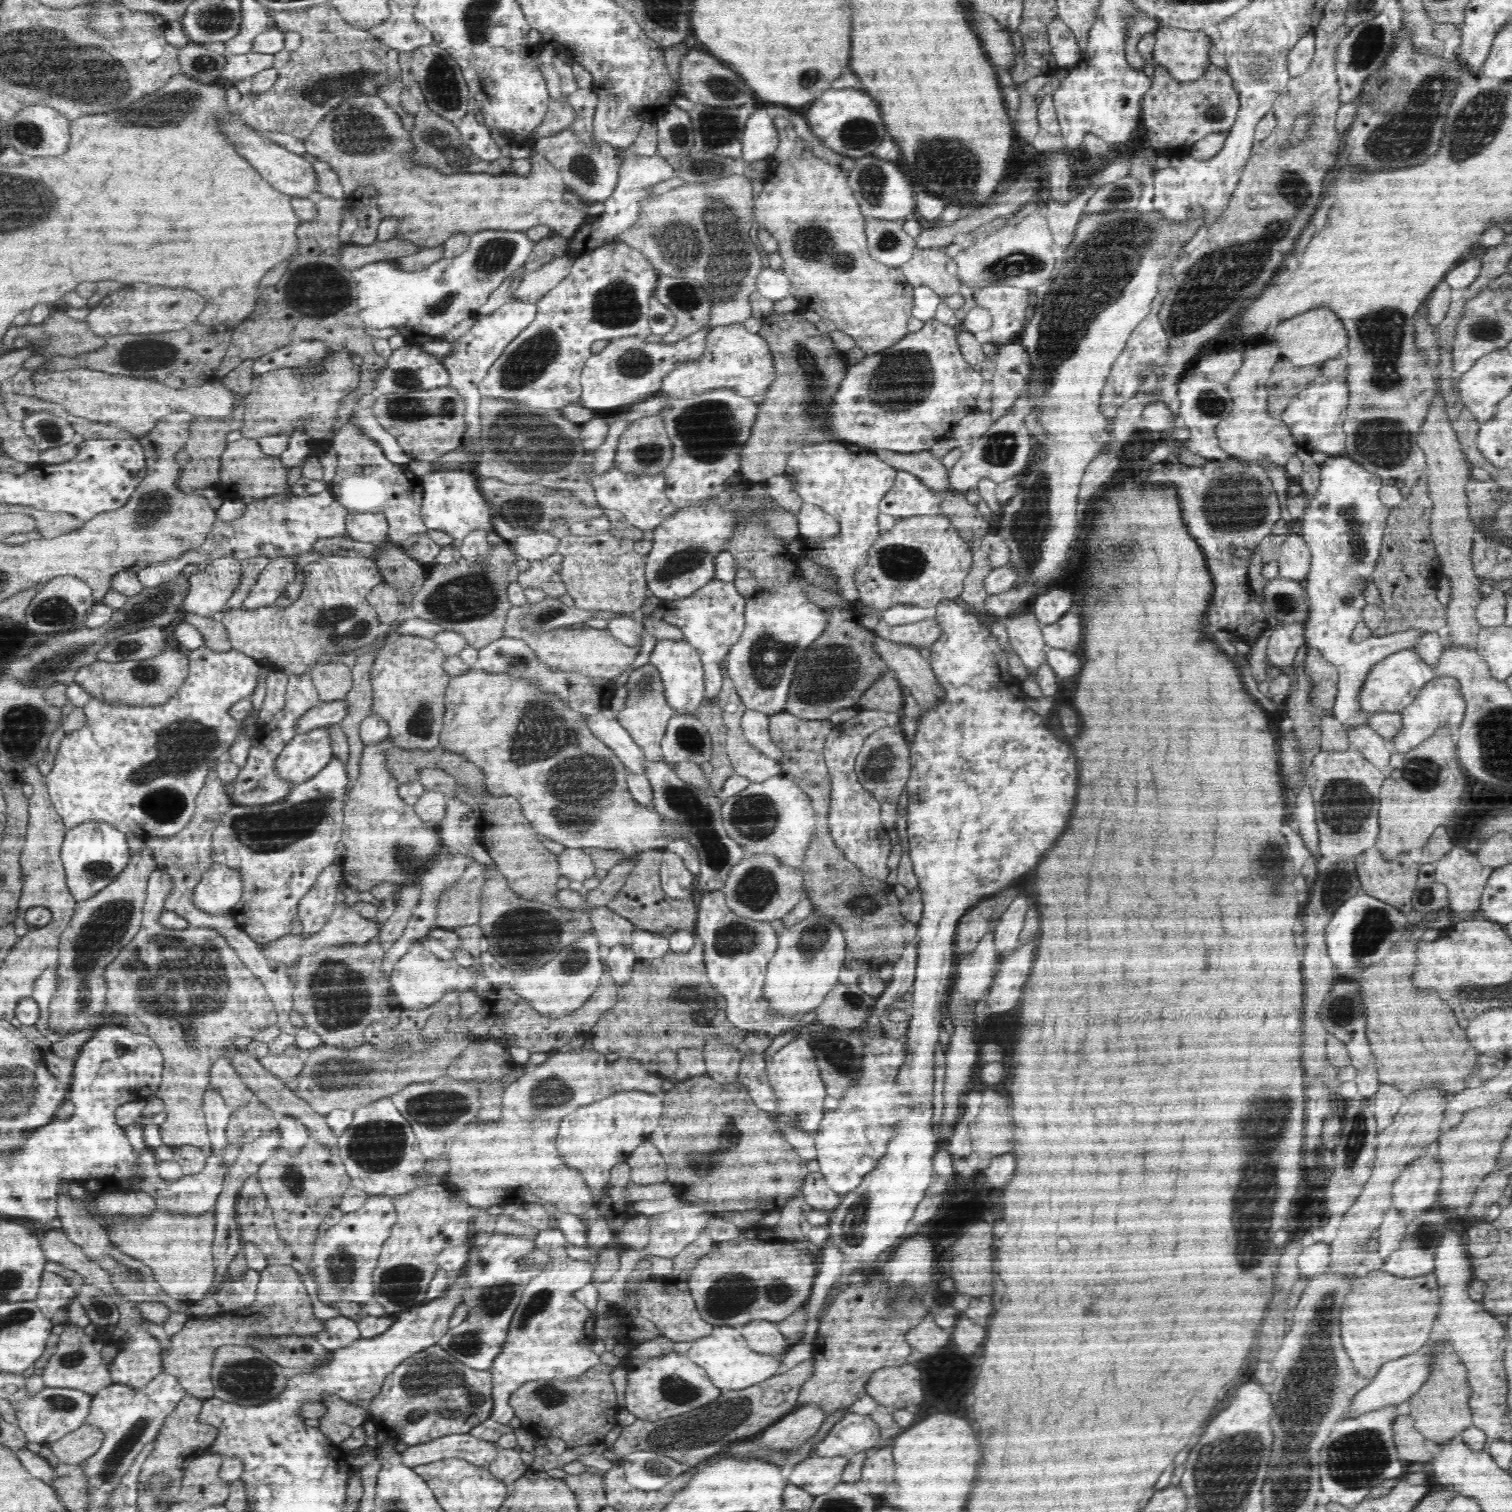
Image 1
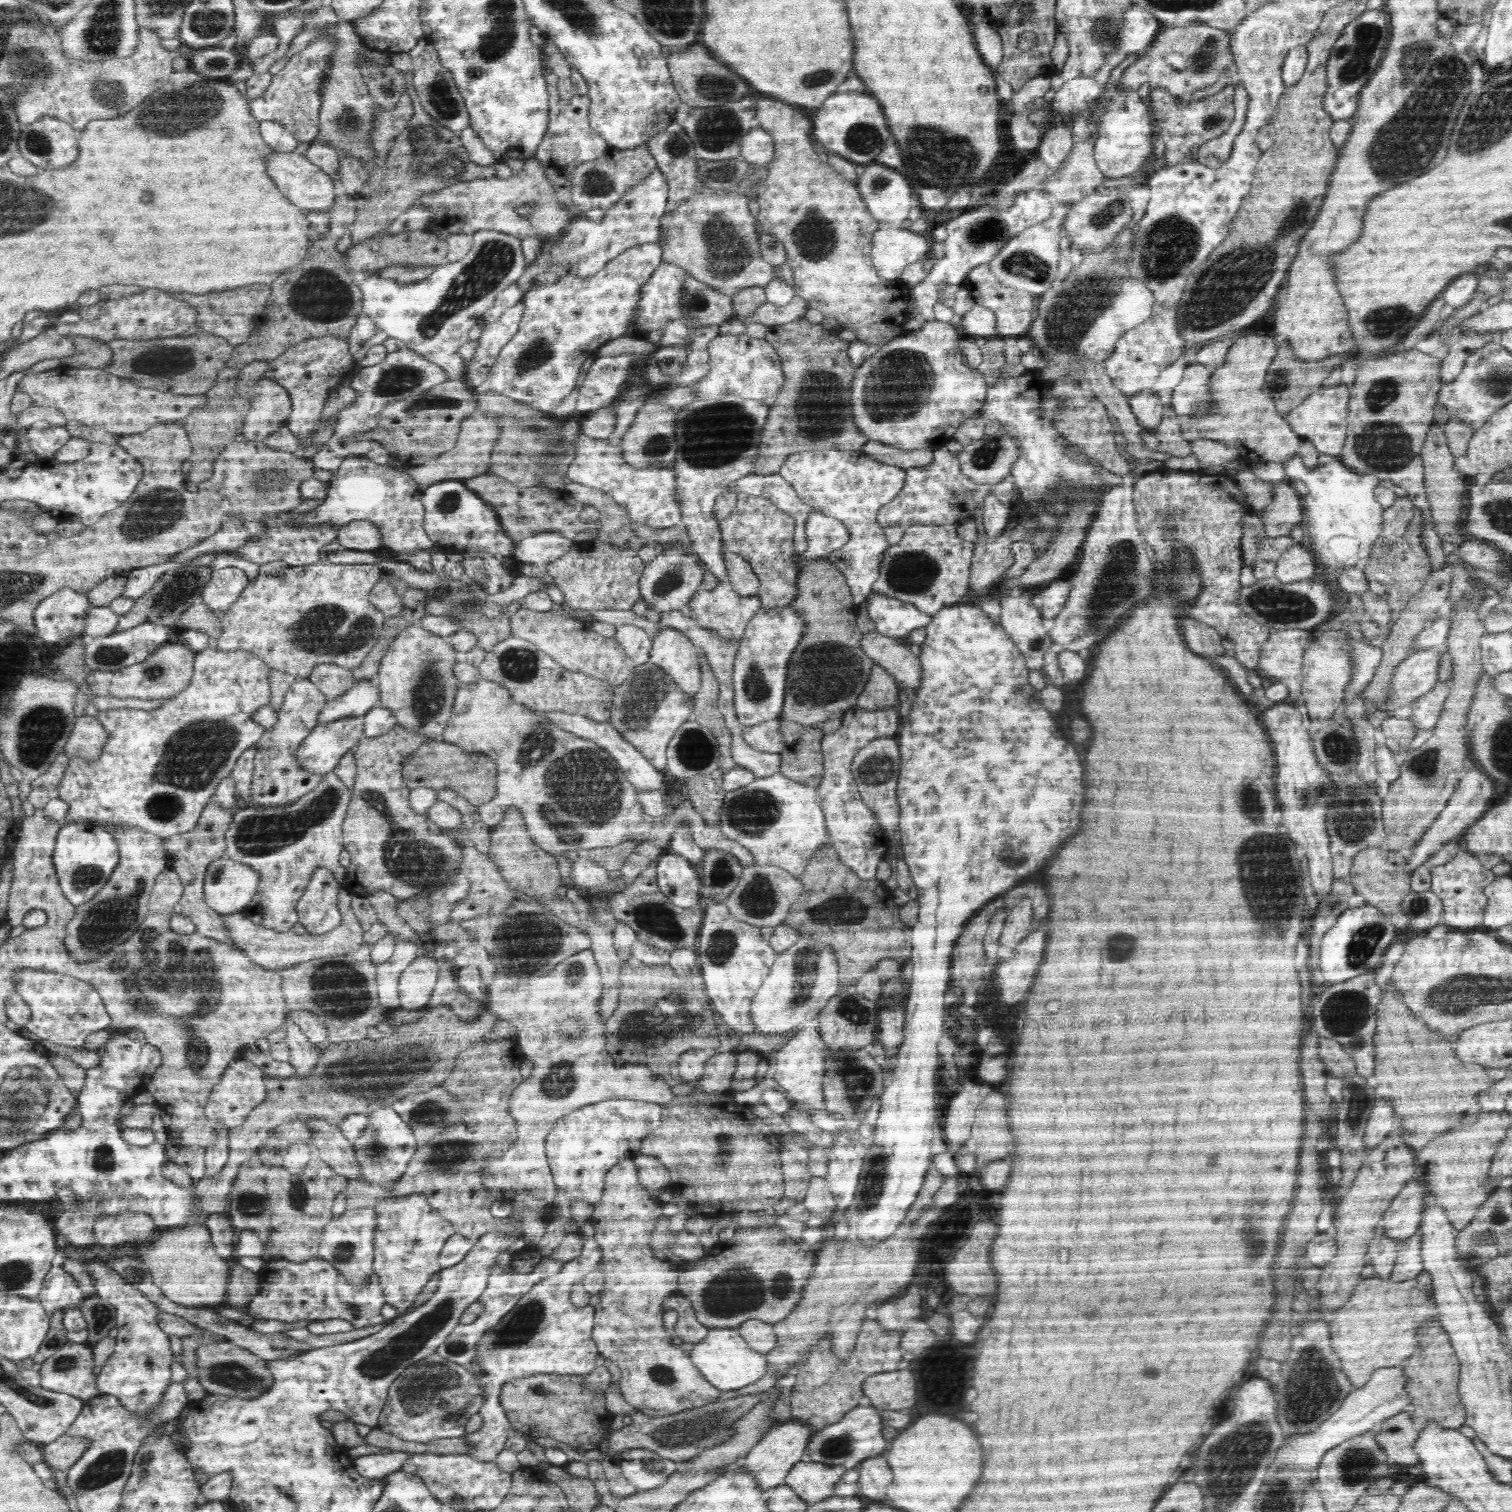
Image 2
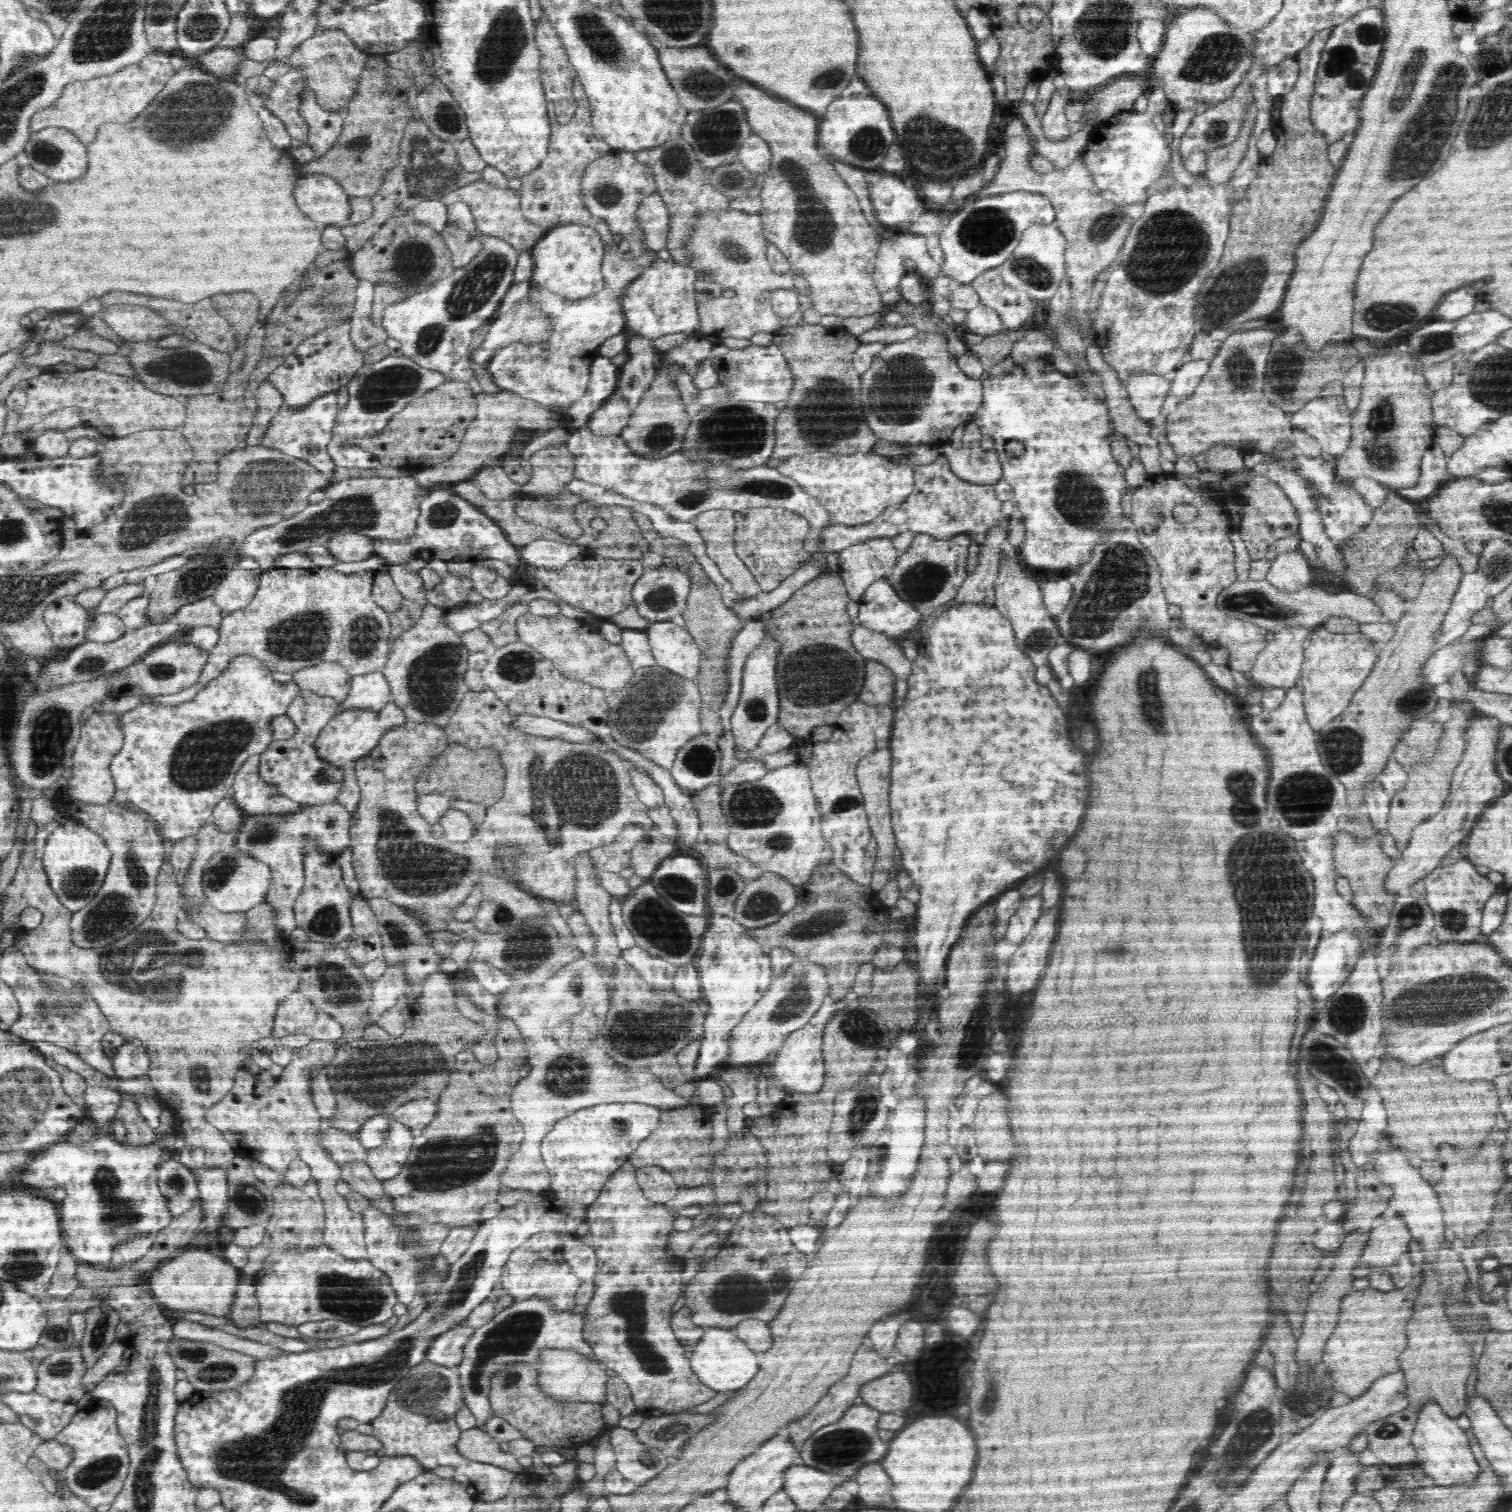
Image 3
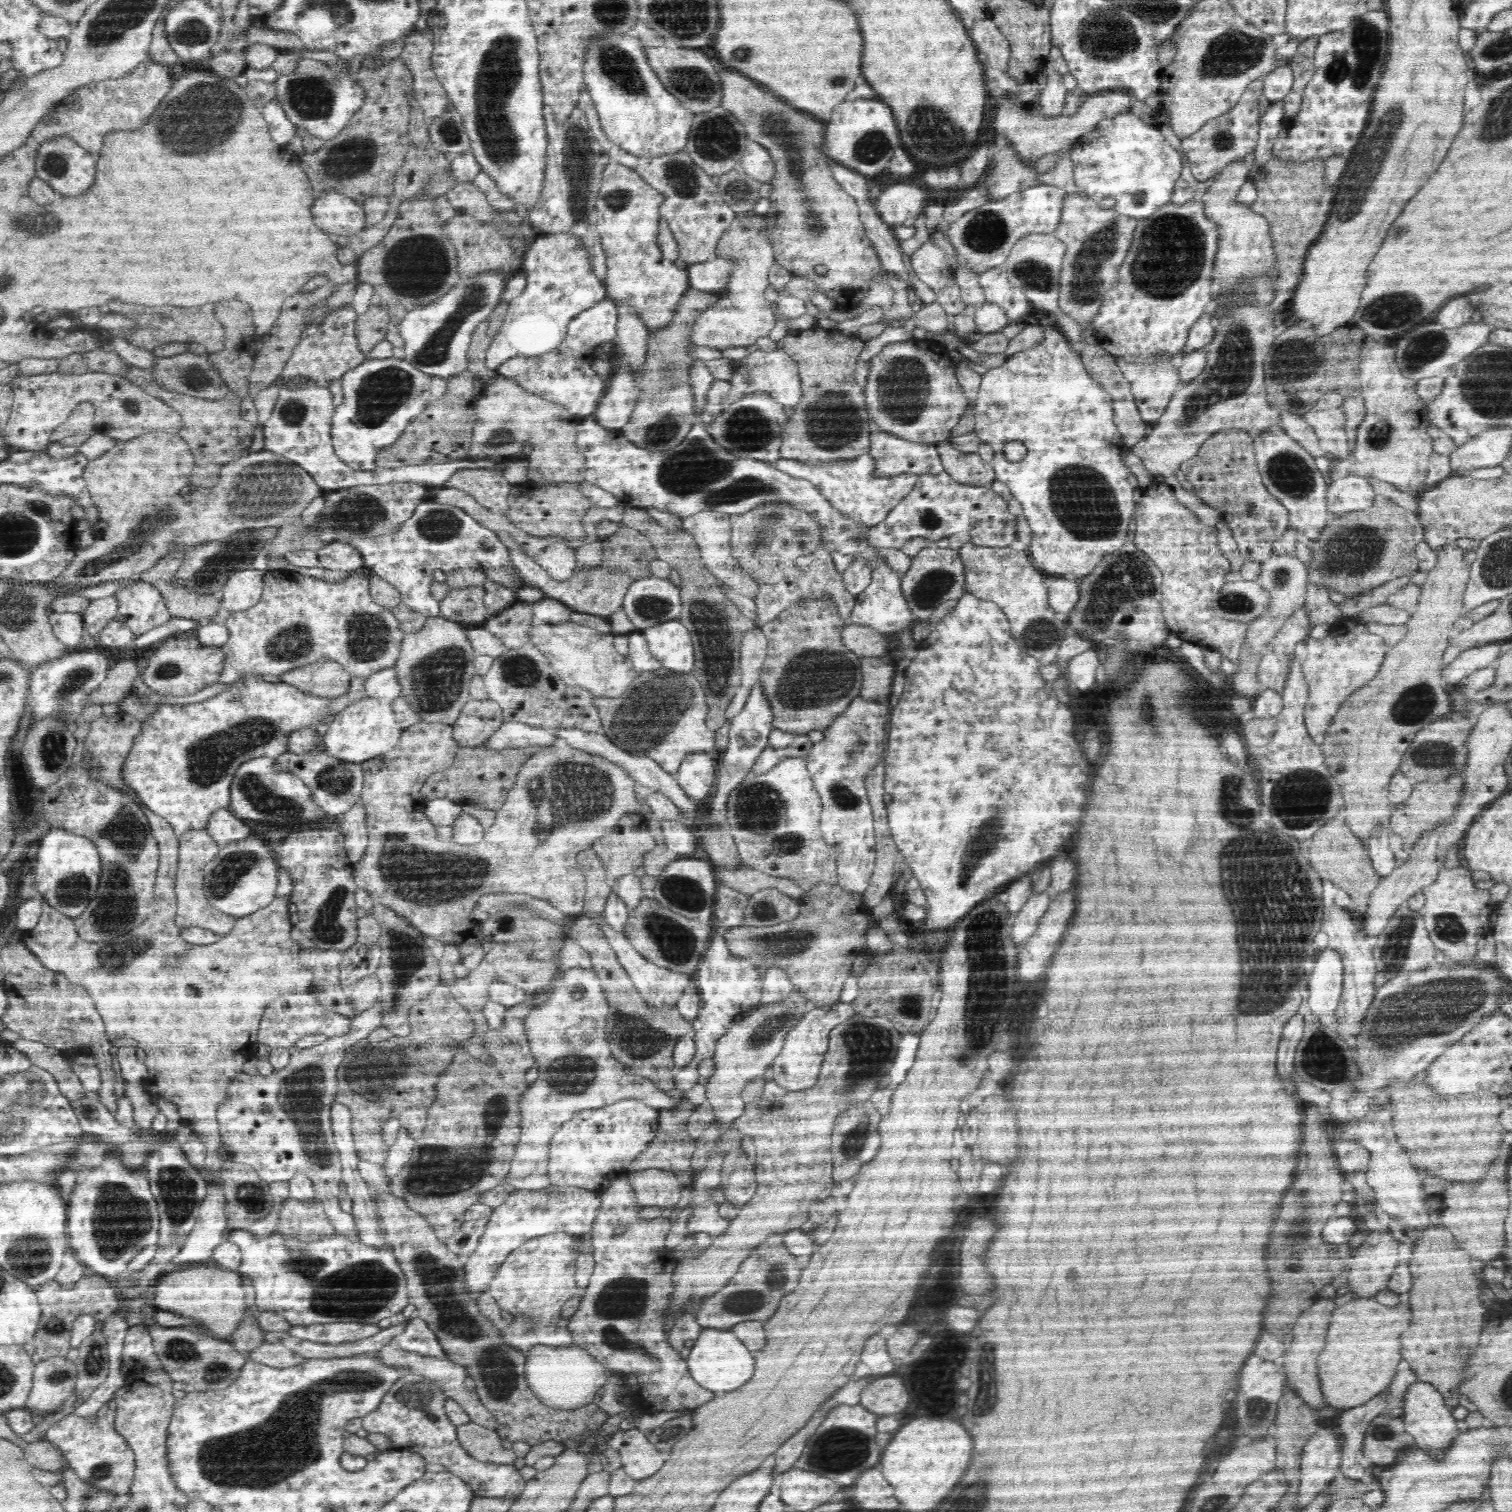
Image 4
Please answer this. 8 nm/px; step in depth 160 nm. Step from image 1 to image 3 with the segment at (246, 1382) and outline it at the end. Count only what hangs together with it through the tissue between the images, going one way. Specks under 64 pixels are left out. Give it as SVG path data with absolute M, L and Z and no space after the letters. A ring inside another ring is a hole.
M172 1336L167 1344L167 1352L172 1358L175 1367L184 1370L186 1379L197 1391L214 1392L227 1391L242 1386L254 1374L254 1363L257 1361L253 1356L228 1350L210 1342L199 1340L184 1340L178 1336Z

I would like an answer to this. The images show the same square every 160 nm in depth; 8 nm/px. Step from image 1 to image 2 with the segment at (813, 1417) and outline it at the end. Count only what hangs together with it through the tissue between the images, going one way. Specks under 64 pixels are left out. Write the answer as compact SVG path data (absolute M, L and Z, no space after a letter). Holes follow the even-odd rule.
M790 1420L781 1425L774 1425L769 1429L768 1434L750 1450L750 1454L744 1460L742 1470L756 1476L756 1482L760 1484L762 1490L770 1490L770 1488L780 1486L782 1482L785 1482L784 1478L790 1469L802 1460L802 1454L804 1454L808 1441L814 1432L811 1426L800 1420Z

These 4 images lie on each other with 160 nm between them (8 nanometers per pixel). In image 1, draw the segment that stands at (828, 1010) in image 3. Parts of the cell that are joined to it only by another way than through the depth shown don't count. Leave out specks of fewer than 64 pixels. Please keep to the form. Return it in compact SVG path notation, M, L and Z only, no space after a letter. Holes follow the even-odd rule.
M804 1037L791 1040L772 1056L770 1068L768 1068L770 1084L776 1092L776 1098L780 1100L778 1112L806 1112L806 1110L822 1110L822 1106L814 1106L814 1100L824 1100L824 1082L820 1078L816 1057L810 1047L810 1043Z

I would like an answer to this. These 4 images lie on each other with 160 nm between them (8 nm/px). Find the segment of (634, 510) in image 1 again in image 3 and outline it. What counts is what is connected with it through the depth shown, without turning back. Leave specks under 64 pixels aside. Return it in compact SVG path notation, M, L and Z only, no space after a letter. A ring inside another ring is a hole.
M588 426L578 428L578 432L570 436L568 450L576 459L574 478L600 485L638 502L656 504L666 514L682 522L690 523L703 512L714 509L736 512L744 508L782 507L808 519L810 530L804 538L804 548L813 553L820 550L820 536L832 523L828 511L818 499L808 496L796 481L770 466L736 469L728 465L712 465L706 459L686 457L681 449L660 460L648 460L630 452L620 436L594 436Z

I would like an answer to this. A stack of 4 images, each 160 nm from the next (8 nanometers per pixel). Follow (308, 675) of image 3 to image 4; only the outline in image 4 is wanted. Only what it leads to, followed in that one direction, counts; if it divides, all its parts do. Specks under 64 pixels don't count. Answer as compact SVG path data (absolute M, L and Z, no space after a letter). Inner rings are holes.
M318 660L314 664L290 670L280 681L314 696L334 699L348 692L351 675L332 660Z

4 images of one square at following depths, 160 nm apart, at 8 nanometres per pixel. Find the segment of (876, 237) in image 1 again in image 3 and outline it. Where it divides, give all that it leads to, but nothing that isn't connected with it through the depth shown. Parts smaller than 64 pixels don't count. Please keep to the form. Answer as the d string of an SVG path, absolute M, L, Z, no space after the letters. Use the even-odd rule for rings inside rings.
M901 231L892 238L880 240L878 260L876 260L873 274L874 284L878 292L884 294L884 292L888 292L893 288L898 288L902 277L910 271L904 267L904 260L906 258L910 258L910 260L916 262L916 269L914 271L916 274L930 280L940 279L940 264L930 257L928 249L926 249L927 238L928 236L926 235L909 234Z

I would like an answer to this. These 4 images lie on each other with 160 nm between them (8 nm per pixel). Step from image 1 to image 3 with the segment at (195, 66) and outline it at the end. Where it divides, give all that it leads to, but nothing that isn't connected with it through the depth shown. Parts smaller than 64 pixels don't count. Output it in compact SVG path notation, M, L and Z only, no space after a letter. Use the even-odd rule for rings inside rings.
M214 47L211 51L207 51L202 56L198 56L200 60L200 69L216 76L226 76L232 79L237 75L238 64L243 56L236 52L236 48Z

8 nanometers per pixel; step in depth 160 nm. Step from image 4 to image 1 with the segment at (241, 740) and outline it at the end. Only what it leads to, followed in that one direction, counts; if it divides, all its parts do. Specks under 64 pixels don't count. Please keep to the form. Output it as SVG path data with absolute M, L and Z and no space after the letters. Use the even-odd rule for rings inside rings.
M206 646L196 648L191 652L187 652L187 658L189 659L189 674L188 678L184 682L178 692L170 698L167 702L160 705L119 705L111 706L110 704L92 698L84 707L84 713L86 714L86 724L80 728L80 730L74 730L70 734L65 734L59 745L59 750L55 756L53 762L52 771L47 775L46 785L48 785L48 794L50 800L57 813L64 822L64 826L69 829L79 824L100 820L102 822L111 824L114 828L120 829L120 832L133 832L134 835L142 838L148 837L167 837L178 834L180 830L184 830L186 825L192 820L192 816L196 814L196 803L198 793L204 787L207 782L209 773L216 769L216 766L225 760L224 756L232 748L234 740L240 736L240 734L247 734L252 736L257 732L258 724L254 725L242 725L241 721L234 720L229 714L229 709L233 705L236 705L240 700L250 699L256 686L258 686L261 666L256 663L256 660L245 656L244 654L236 650L228 650L228 652L215 652Z

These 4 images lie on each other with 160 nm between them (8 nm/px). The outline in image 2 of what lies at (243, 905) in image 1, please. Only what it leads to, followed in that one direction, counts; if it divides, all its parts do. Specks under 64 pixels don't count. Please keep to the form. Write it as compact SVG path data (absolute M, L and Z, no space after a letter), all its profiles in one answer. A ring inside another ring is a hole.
M330 772L323 776L321 784L296 802L272 807L270 805L252 805L238 809L233 814L232 822L224 836L226 841L225 855L228 859L247 864L254 871L260 873L258 890L252 902L242 910L248 919L260 926L275 930L276 932L291 931L299 923L297 915L297 902L304 894L312 873L319 868L331 870L337 881L343 886L347 884L347 869L340 866L339 856L344 848L343 824L352 798L350 790L344 783Z

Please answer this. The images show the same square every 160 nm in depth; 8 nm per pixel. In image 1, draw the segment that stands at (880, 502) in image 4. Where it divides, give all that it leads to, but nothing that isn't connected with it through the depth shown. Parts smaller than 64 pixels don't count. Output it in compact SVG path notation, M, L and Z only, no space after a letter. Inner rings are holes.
M824 442L797 447L790 454L785 474L803 502L818 504L840 523L840 532L832 538L811 542L809 538L801 536L801 542L808 559L830 571L834 591L838 591L846 600L856 602L860 593L854 576L856 570L866 564L868 550L881 532L877 519L880 513L878 506L884 494L892 488L897 470L892 470L889 464L882 462L873 452L852 452L848 446L852 444Z

